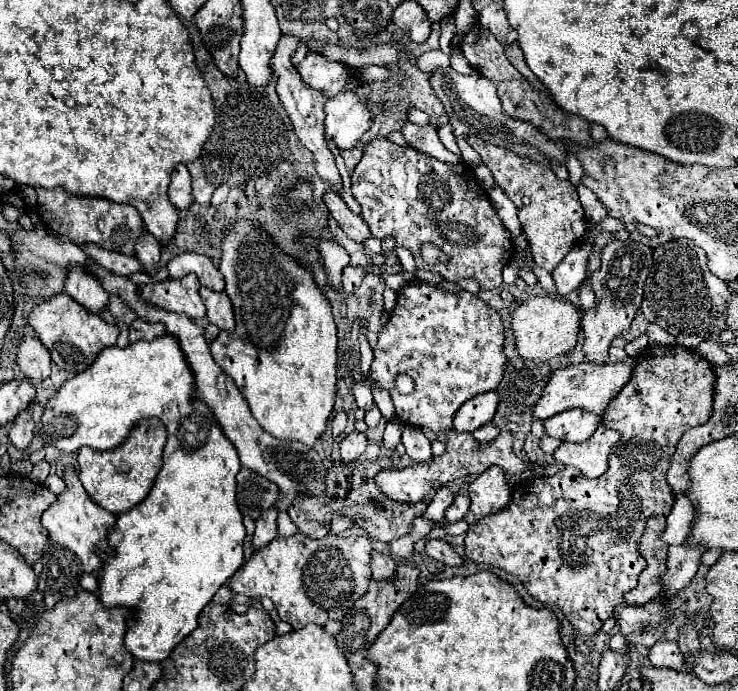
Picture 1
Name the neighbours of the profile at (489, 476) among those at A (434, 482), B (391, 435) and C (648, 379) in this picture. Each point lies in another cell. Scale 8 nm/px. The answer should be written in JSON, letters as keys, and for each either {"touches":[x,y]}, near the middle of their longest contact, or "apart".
{"A":{"touches":[496,465]},"B":"apart","C":{"touches":[496,512]}}

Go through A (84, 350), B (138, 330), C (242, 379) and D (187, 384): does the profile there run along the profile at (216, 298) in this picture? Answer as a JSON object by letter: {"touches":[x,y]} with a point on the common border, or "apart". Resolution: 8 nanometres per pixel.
{"A":"apart","B":"apart","C":{"touches":[233,312]},"D":"apart"}

